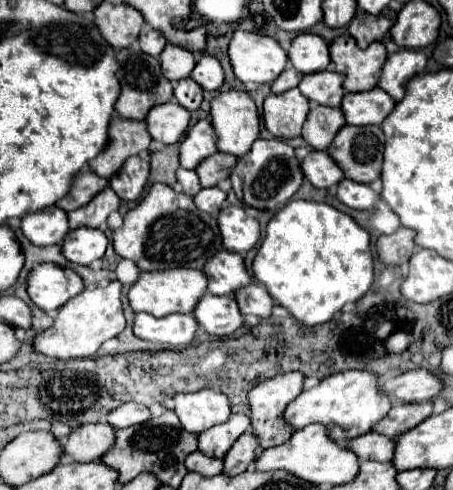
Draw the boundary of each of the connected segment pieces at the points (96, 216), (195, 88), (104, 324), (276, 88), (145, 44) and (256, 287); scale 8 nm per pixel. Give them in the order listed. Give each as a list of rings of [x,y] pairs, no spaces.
[[[105,187],[103,191],[99,191],[87,205],[83,205],[77,211],[69,213],[69,227],[77,229],[77,227],[99,227],[107,221],[107,217],[117,211],[121,199],[115,195],[115,191],[111,187]]]
[[[189,77],[181,79],[175,83],[175,101],[183,105],[187,111],[195,111],[203,101],[203,89]]]
[[[111,281],[105,287],[93,291],[85,289],[73,299],[69,299],[57,313],[53,325],[33,339],[33,349],[37,353],[55,357],[55,359],[73,359],[73,357],[93,357],[103,341],[117,337],[125,329],[125,317],[121,307],[121,283]]]
[[[287,67],[287,69],[271,83],[271,91],[273,91],[273,93],[285,93],[285,91],[297,87],[299,81],[301,81],[301,77],[303,77],[303,75],[301,75],[299,71],[295,71],[293,67]]]
[[[145,27],[143,31],[141,31],[141,35],[139,35],[139,45],[141,45],[141,49],[147,53],[147,55],[155,55],[155,57],[159,57],[159,53],[163,51],[163,47],[165,47],[165,37],[159,33],[159,31],[155,31],[155,29],[151,29],[151,27]]]
[[[251,283],[243,289],[239,289],[235,293],[235,301],[239,305],[239,311],[243,315],[257,315],[261,319],[271,315],[271,307],[273,307],[273,299],[267,293],[267,289],[259,283]]]

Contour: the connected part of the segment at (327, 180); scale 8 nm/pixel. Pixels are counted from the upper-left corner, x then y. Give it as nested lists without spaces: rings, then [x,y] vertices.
[[[311,151],[303,161],[301,161],[301,171],[305,175],[305,179],[319,189],[327,189],[327,187],[335,187],[341,179],[343,173],[341,169],[335,165],[335,161],[331,161],[331,157],[327,157],[327,153],[323,151]]]

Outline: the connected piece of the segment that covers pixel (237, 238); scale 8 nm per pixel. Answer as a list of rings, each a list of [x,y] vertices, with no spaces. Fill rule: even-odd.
[[[227,205],[225,209],[221,209],[217,225],[219,225],[219,235],[223,239],[223,247],[227,251],[245,255],[259,241],[259,223],[257,219],[249,217],[243,211],[243,207]]]

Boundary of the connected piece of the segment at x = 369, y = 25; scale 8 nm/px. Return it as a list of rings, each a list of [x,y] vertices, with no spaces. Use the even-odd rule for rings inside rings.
[[[385,7],[379,15],[369,15],[369,13],[363,13],[359,9],[355,13],[351,25],[349,25],[349,33],[353,35],[357,45],[361,49],[365,49],[371,41],[381,41],[383,35],[395,23],[395,19],[397,19],[397,13],[393,9],[389,9],[389,7]]]

